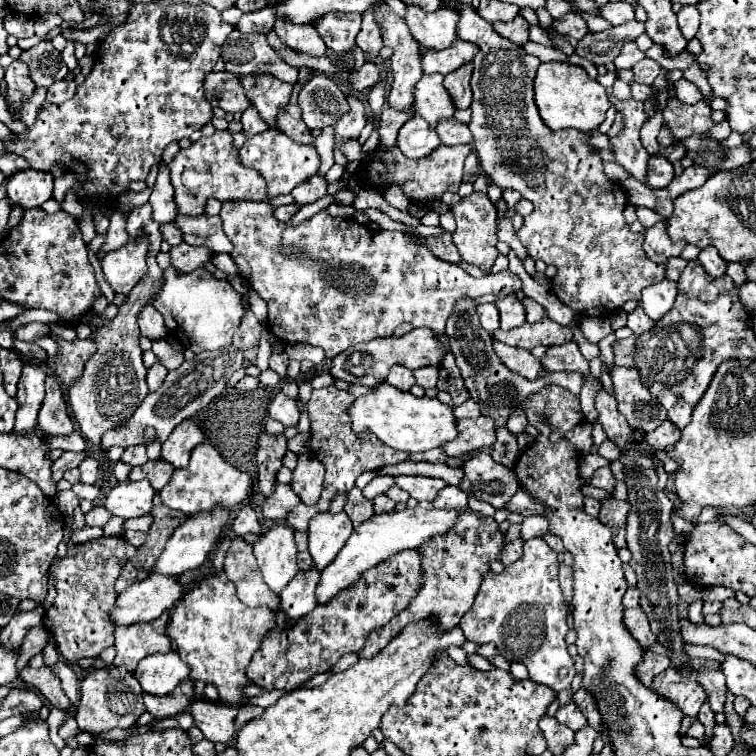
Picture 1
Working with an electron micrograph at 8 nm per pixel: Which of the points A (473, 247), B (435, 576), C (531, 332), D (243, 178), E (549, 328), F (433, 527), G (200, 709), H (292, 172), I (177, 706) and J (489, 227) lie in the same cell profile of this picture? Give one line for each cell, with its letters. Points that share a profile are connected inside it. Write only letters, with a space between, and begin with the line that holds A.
A J
B
C E
D
F
G
H
I

